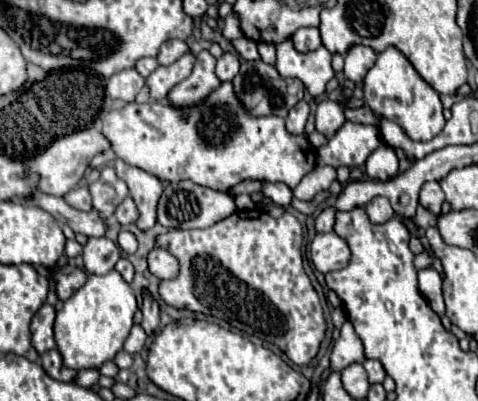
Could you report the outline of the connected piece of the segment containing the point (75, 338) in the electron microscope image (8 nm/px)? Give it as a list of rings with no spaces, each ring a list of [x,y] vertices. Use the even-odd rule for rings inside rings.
[[[109,271],[107,275],[89,275],[87,283],[63,303],[63,309],[55,317],[55,341],[63,365],[81,371],[99,369],[105,361],[113,361],[113,357],[123,349],[133,327],[135,311],[137,301],[133,289],[117,271]]]

